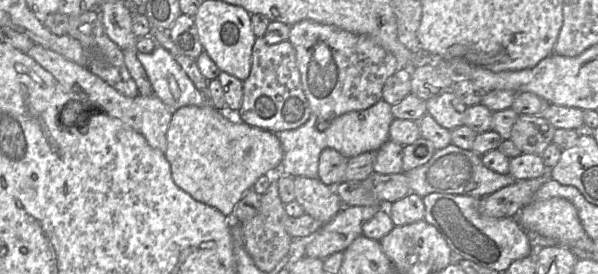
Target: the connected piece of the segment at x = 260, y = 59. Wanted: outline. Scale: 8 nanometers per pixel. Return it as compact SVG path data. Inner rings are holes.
M263 37L256 38L252 48L251 70L243 81L243 99L238 111L244 123L273 133L297 129L307 122L312 112L302 88L295 50L289 41L268 44Z

